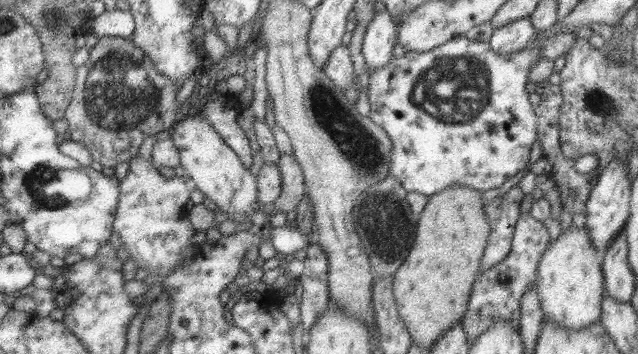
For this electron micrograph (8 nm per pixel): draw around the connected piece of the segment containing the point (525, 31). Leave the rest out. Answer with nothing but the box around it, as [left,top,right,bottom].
[489,18,536,56]

